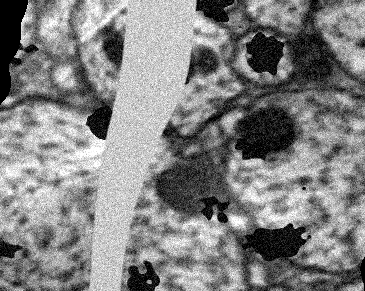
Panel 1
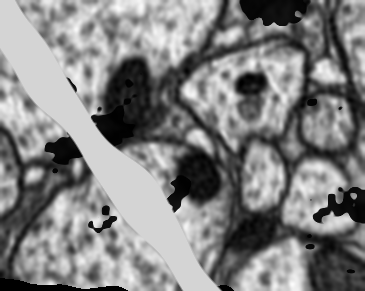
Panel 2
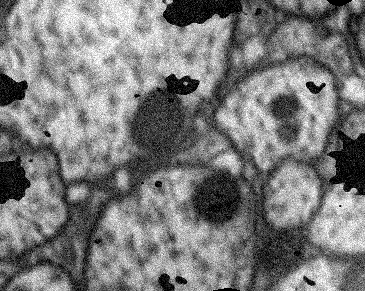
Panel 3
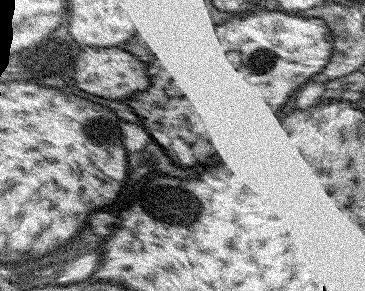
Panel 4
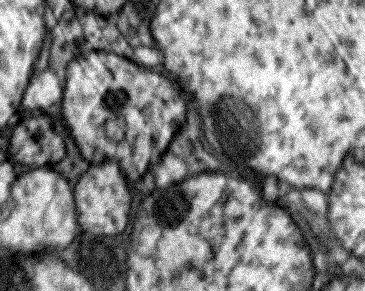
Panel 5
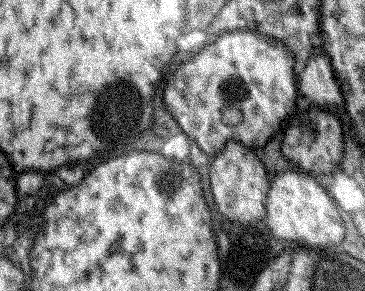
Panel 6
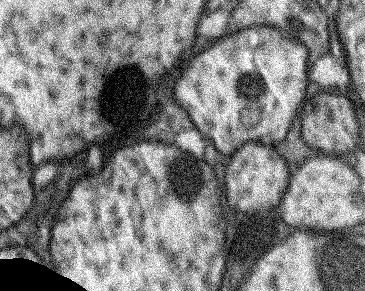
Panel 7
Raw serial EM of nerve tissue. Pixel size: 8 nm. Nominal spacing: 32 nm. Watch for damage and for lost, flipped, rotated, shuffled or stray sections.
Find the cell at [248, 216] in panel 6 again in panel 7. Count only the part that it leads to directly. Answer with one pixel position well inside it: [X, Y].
[256, 179]

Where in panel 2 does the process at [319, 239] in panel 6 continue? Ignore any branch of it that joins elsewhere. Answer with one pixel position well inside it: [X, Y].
[316, 201]

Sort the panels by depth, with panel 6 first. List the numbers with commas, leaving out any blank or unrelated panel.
6, 4, 5, 7, 2, 3, 1

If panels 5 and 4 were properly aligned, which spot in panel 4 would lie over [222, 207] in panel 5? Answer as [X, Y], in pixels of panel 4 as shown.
[95, 174]

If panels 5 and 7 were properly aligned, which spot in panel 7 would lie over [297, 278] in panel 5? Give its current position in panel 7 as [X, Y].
[64, 251]

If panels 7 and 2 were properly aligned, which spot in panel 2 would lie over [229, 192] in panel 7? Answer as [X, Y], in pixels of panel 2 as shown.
[242, 195]

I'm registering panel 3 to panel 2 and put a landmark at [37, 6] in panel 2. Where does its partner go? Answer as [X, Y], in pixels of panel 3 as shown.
[53, 29]

